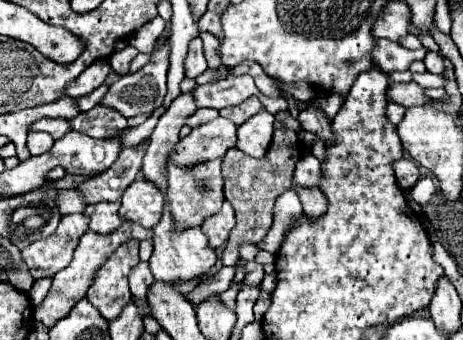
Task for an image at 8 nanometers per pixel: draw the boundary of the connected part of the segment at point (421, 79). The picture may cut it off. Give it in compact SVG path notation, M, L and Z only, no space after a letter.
M429 72L413 74L413 81L424 89L439 88L445 84L445 78L442 75Z

